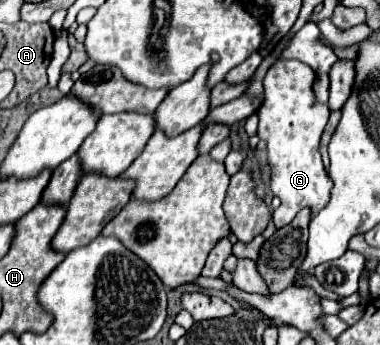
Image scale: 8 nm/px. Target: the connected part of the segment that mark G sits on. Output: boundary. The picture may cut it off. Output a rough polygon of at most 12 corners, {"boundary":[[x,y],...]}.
{"boundary":[[275,62],[257,136],[267,144],[275,228],[315,216],[333,182],[319,154],[329,106],[313,68]]}

